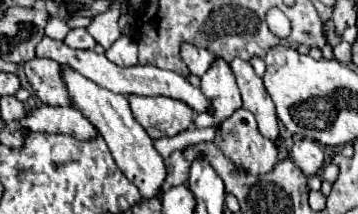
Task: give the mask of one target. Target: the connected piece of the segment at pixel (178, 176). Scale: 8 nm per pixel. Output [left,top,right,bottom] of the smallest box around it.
[162,151,190,191]

